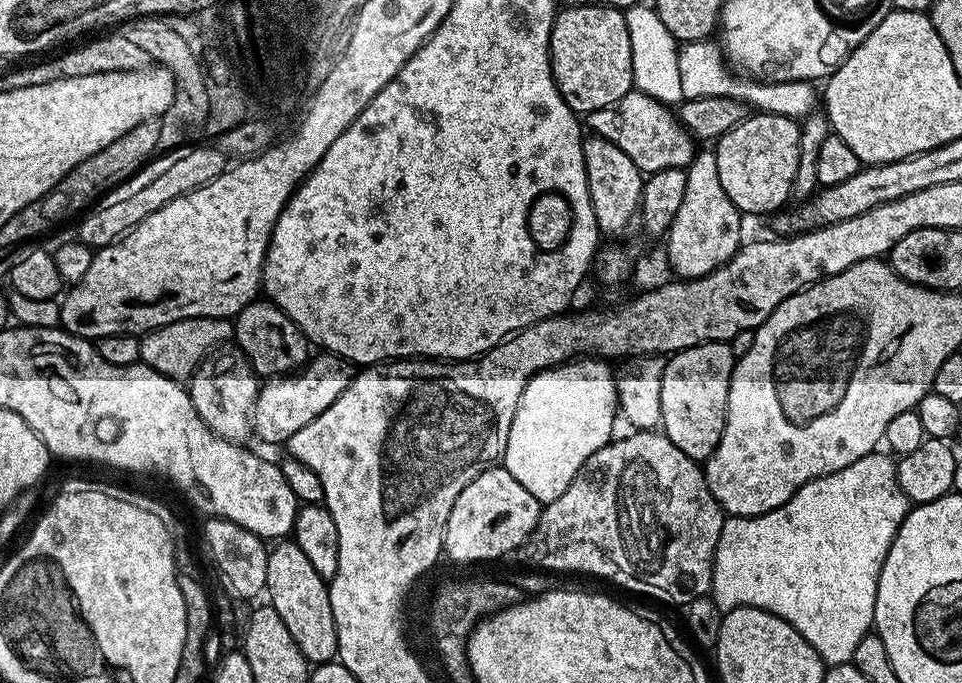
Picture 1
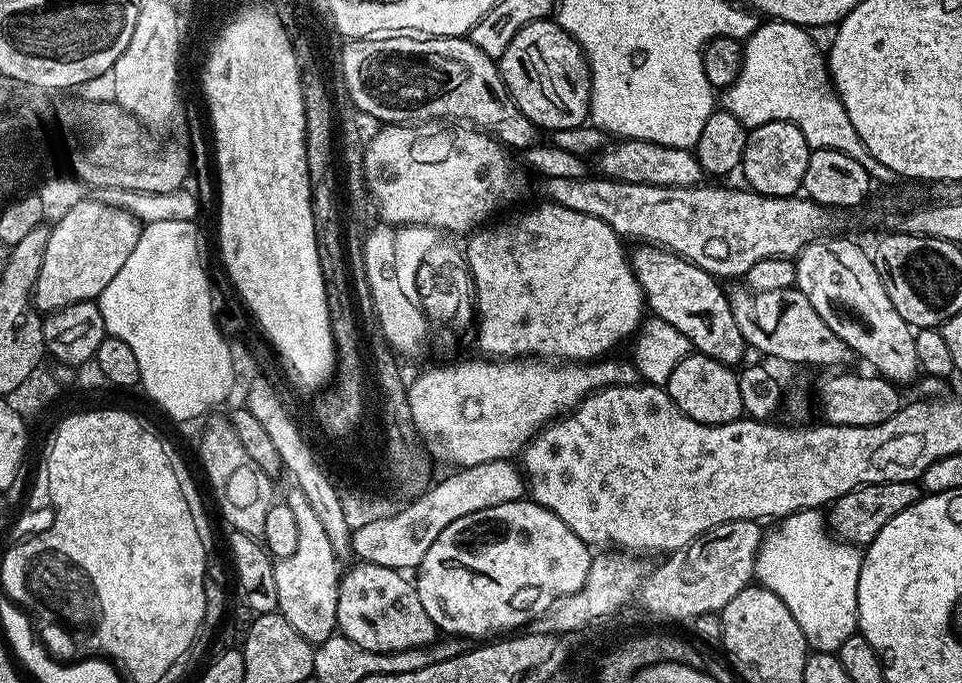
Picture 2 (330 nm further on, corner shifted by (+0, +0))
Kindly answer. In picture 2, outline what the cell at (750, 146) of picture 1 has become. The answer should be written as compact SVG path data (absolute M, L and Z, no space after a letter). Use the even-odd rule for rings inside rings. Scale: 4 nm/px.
M770 121L748 133L742 173L748 181L747 187L754 192L761 192L763 196L794 196L801 191L804 175L806 174L806 162L808 161L809 146L800 127L790 121Z

